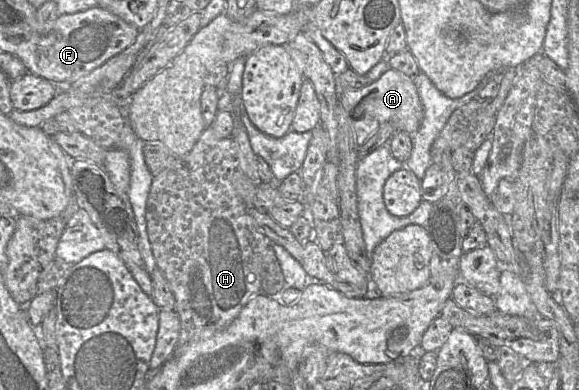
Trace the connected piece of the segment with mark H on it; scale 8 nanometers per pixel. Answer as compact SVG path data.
M206 127L192 150L183 157L177 157L162 172L154 177L146 204L147 232L157 267L166 277L175 298L175 311L180 319L178 347L202 337L210 337L226 329L236 320L242 309L252 298L261 294L262 268L265 250L271 245L255 220L248 214L247 207L236 191L236 181L242 179L243 171L238 157L238 145L232 137L217 137L212 127Z

